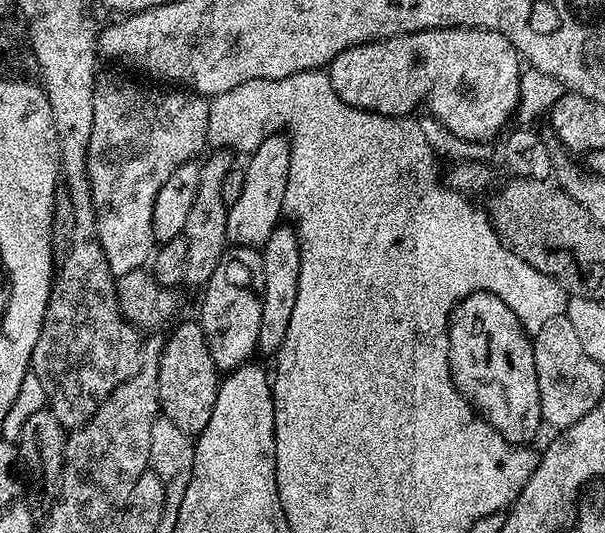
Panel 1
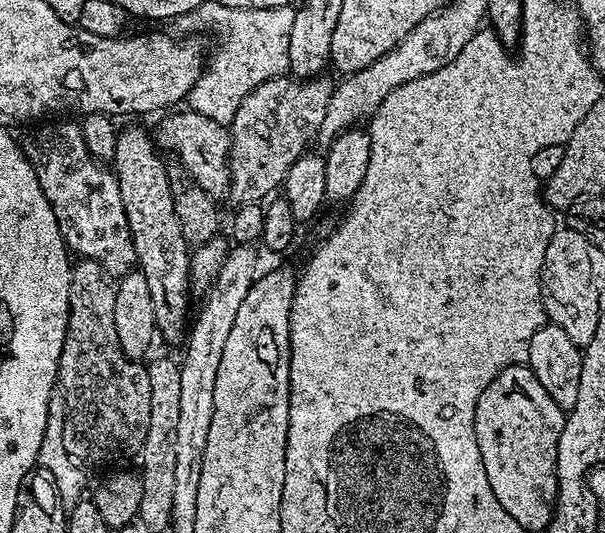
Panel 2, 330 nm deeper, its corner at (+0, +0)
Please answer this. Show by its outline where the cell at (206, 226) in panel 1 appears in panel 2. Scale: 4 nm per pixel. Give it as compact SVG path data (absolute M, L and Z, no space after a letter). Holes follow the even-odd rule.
M285 74L282 76L275 76L272 80L262 82L250 94L246 94L246 98L240 100L239 106L236 107L236 113L230 125L230 143L228 145L228 190L226 193L227 199L233 200L233 205L239 206L242 204L254 204L257 202L264 202L273 195L272 192L281 187L286 178L286 174L290 170L290 166L299 156L305 155L308 143L319 133L322 126L322 118L326 118L326 106L330 106L330 98L332 97L332 89L334 87L333 81L324 80L325 78L309 78L307 80L297 80L291 75Z

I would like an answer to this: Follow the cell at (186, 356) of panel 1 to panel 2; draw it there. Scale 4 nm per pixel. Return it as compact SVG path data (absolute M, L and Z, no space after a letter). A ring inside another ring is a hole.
M121 127L116 134L116 159L114 171L118 190L122 194L122 210L126 210L126 222L130 222L130 234L134 242L134 254L138 271L150 285L150 298L154 301L154 322L159 339L168 344L179 345L185 339L190 327L190 308L188 312L188 262L190 246L186 238L182 238L182 226L178 226L178 218L174 214L174 198L170 198L169 169L160 161L153 137L144 128Z

